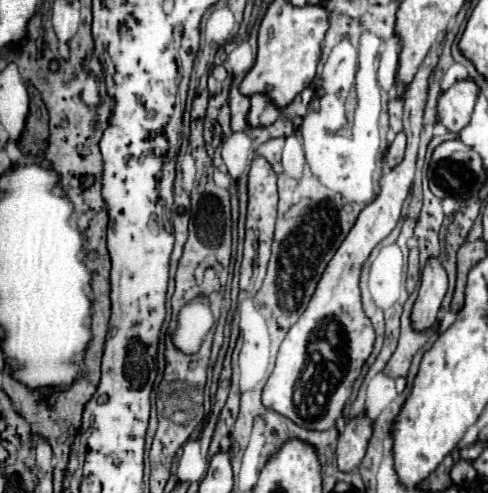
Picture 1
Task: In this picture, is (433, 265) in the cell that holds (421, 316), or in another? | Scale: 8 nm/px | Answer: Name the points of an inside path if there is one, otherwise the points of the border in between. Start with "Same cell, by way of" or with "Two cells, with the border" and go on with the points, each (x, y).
Same cell, by way of (436, 286)

